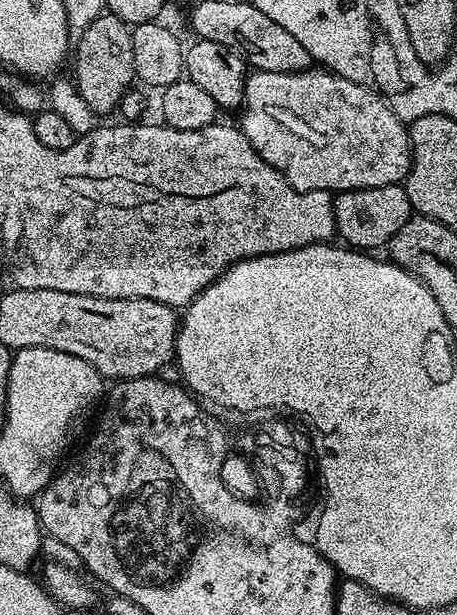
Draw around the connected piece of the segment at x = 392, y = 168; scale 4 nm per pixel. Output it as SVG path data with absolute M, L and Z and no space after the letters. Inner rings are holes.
M251 70L246 77L240 114L240 129L252 149L256 149L259 157L275 167L298 191L337 193L383 187L402 183L410 172L410 133L407 124L392 113L378 92L325 70L280 73Z

